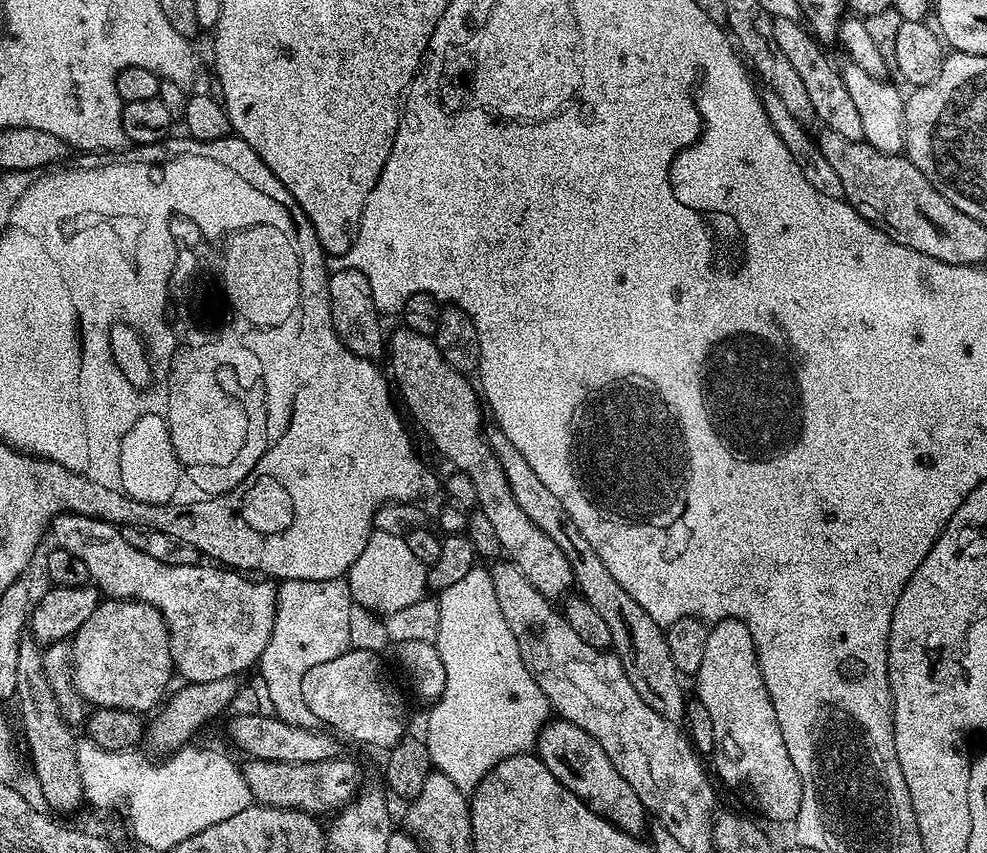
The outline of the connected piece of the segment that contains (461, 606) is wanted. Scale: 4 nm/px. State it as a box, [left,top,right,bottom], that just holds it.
[426,567,550,794]

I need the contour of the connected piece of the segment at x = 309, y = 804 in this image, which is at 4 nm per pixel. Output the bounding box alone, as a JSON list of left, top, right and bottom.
[242,754,362,814]

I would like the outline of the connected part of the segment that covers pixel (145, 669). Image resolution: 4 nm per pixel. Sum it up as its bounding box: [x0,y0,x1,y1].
[70,599,174,714]

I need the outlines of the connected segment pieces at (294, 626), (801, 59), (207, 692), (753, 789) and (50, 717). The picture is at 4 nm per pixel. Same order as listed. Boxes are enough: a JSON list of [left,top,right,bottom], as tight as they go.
[[258,579,353,730],[774,18,863,140],[144,676,242,754],[694,620,802,824],[15,635,84,812]]

